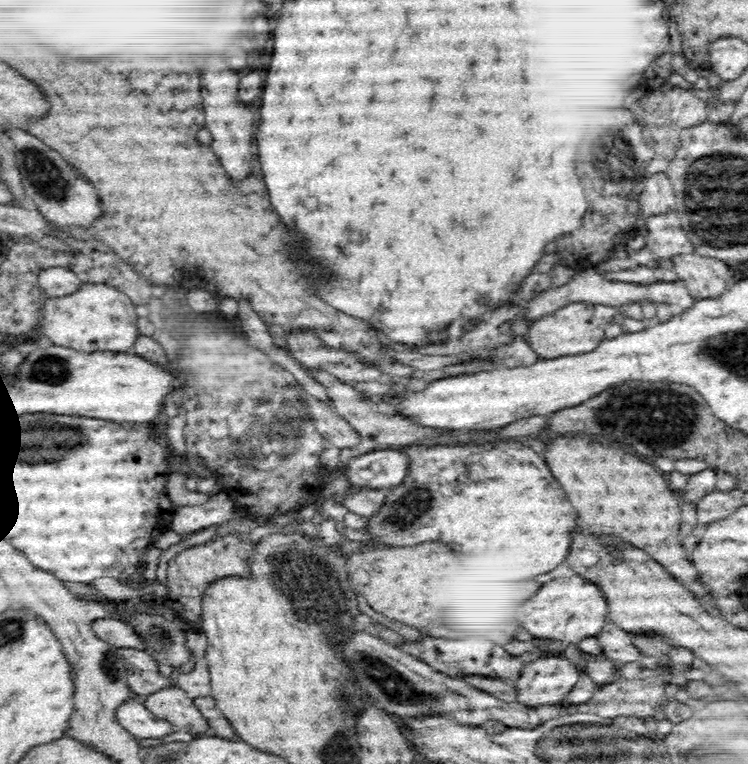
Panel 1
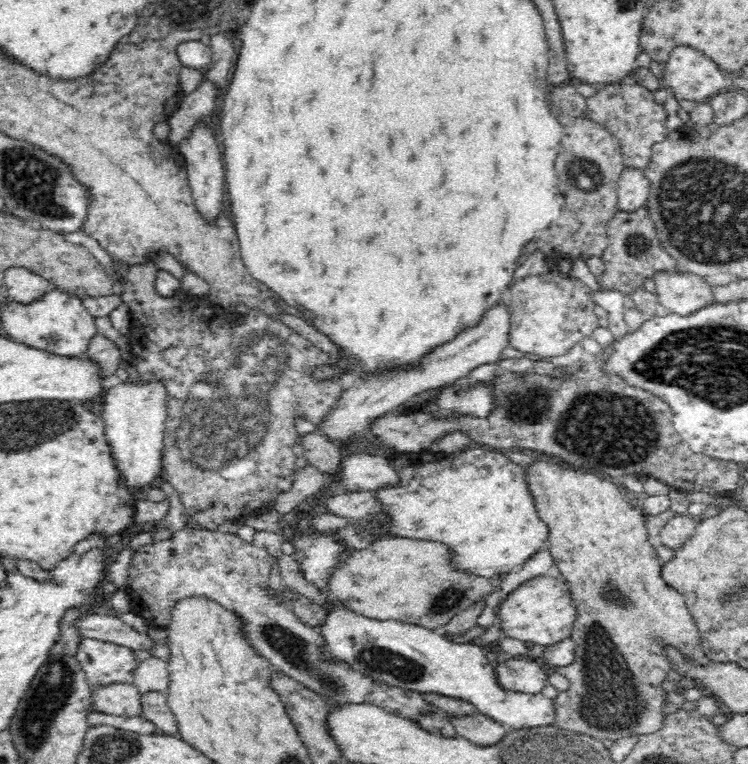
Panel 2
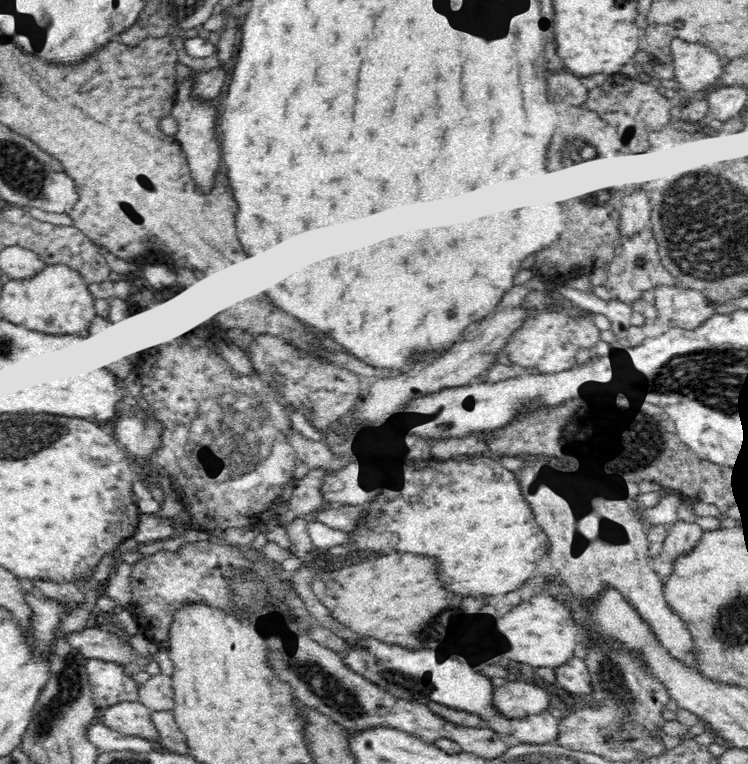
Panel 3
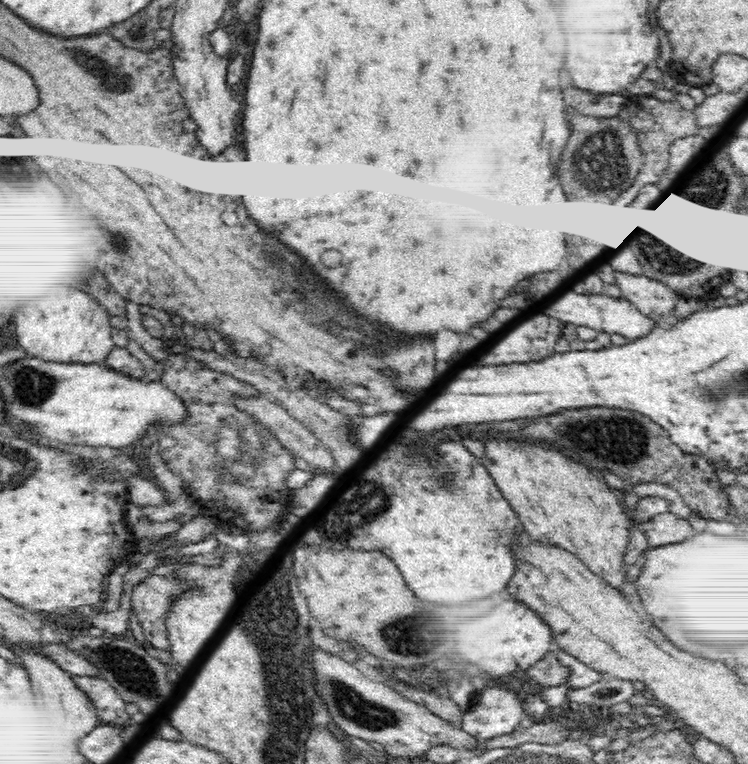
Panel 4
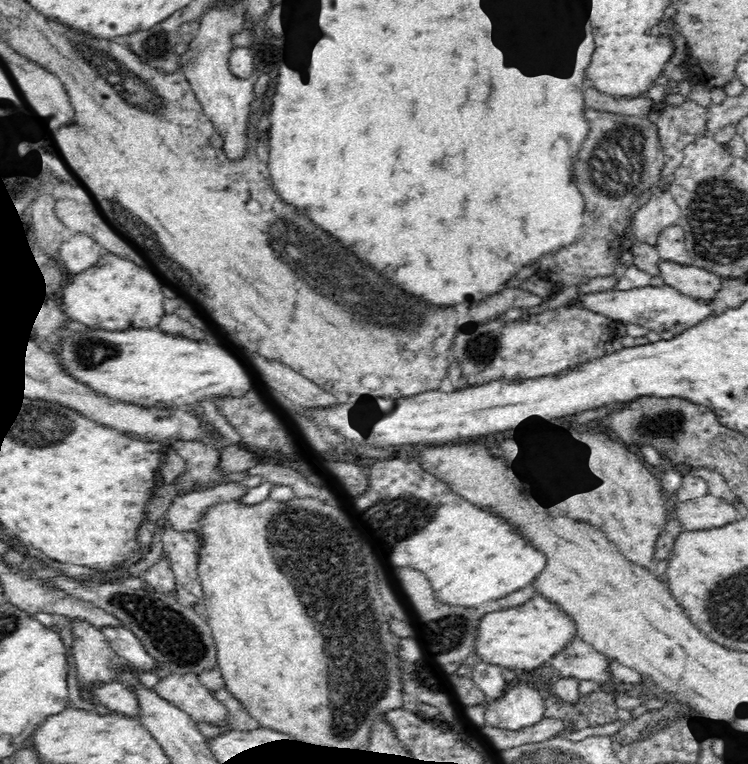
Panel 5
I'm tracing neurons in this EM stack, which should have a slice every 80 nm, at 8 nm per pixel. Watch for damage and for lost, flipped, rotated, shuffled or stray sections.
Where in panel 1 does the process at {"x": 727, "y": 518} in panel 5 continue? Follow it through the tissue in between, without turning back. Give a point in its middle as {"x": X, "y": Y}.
{"x": 718, "y": 505}

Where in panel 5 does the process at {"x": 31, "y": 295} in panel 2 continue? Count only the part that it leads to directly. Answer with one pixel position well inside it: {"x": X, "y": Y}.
{"x": 80, "y": 253}

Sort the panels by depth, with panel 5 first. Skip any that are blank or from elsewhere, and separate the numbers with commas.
5, 4, 1, 3, 2

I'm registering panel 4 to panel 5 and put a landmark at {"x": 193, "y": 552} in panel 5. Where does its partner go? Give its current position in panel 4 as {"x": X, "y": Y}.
{"x": 153, "y": 599}

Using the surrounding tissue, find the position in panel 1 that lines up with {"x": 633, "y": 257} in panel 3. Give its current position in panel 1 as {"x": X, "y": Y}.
{"x": 659, "y": 230}

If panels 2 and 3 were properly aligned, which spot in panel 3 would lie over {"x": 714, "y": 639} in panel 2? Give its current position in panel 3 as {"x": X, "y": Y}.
{"x": 723, "y": 666}

